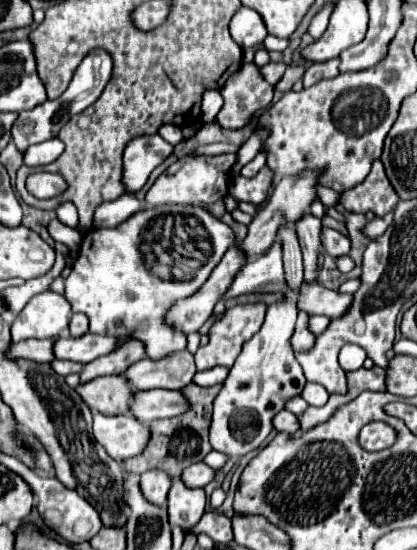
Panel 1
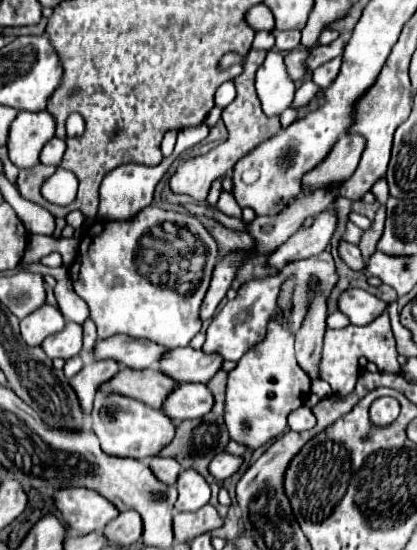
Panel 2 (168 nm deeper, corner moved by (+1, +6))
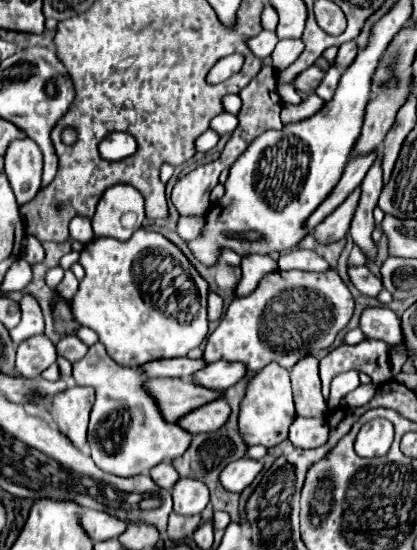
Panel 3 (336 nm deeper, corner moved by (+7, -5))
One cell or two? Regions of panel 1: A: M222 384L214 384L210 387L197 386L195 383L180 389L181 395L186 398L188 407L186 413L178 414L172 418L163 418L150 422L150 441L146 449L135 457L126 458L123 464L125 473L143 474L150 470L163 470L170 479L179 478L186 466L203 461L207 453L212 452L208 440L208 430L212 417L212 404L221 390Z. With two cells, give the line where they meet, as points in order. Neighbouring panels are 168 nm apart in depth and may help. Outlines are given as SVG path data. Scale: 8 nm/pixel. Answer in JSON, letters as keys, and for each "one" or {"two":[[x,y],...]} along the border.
{"A":"one"}

